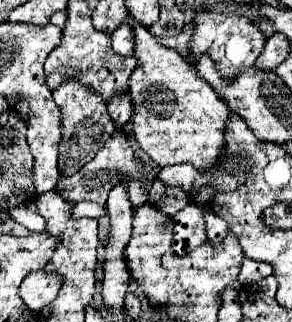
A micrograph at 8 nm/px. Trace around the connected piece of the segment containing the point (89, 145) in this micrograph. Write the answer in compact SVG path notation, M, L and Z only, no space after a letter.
M65 81L55 91L53 97L63 117L61 121L63 131L61 131L61 143L59 143L59 173L73 175L95 157L95 153L105 145L107 137L111 137L115 127L107 115L105 101L97 93L85 89L79 81Z

